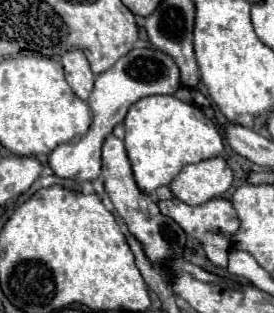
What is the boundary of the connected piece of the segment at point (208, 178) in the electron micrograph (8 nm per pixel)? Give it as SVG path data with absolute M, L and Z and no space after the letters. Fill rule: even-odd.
M222 156L188 164L170 182L170 190L176 198L190 206L204 204L222 196L232 186L232 170Z

